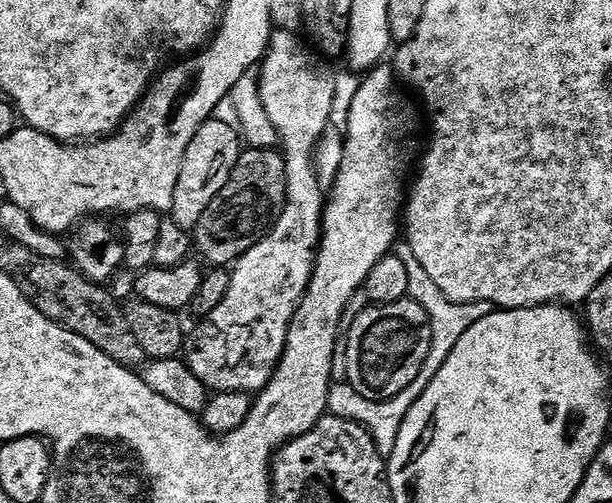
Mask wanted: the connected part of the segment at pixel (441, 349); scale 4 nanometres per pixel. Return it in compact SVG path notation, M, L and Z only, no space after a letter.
M428 282L426 288L428 289L426 305L432 321L432 339L430 340L430 356L426 356L423 375L416 378L414 384L410 384L410 388L402 388L402 392L398 396L392 397L388 401L367 400L356 388L344 380L333 383L330 396L327 398L329 414L362 424L366 428L366 432L370 432L378 452L385 460L394 452L394 444L398 444L398 432L402 432L402 420L406 420L406 412L410 412L410 408L414 408L418 396L422 396L422 392L426 392L428 382L434 380L434 376L438 376L446 356L450 356L450 352L454 352L454 344L458 344L458 340L462 340L466 328L478 324L478 320L482 320L494 309L489 302L475 302L474 304L451 302L440 291L438 284L433 282Z

